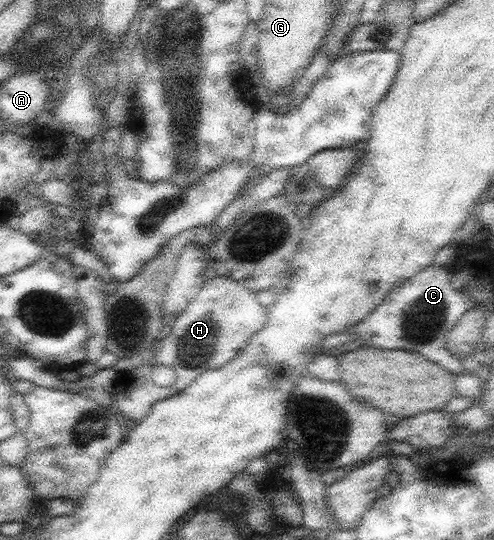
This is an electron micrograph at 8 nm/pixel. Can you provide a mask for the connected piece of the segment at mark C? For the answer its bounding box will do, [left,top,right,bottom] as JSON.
[344,265,474,375]

